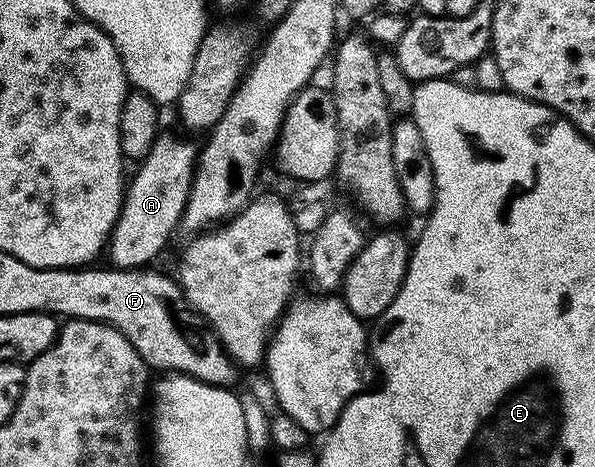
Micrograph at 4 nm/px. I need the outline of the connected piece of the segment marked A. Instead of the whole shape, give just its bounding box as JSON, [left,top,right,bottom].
[107,131,199,269]

